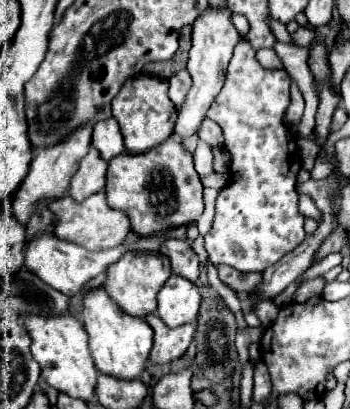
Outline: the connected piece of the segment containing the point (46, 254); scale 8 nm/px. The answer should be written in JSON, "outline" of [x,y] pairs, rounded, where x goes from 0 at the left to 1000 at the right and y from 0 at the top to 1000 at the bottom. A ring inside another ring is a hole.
{"outline":[[[111,577],[100,587],[100,597],[83,597],[83,606],[71,611],[71,650],[100,665],[129,694],[140,694],[146,704],[191,719],[197,729],[237,719],[243,694],[254,685],[266,685],[277,670],[300,665],[300,655],[323,641],[334,641],[351,621],[374,614],[351,599],[323,611],[289,611],[289,616],[260,616],[249,606],[231,606],[209,592],[174,587],[163,577]]]}

